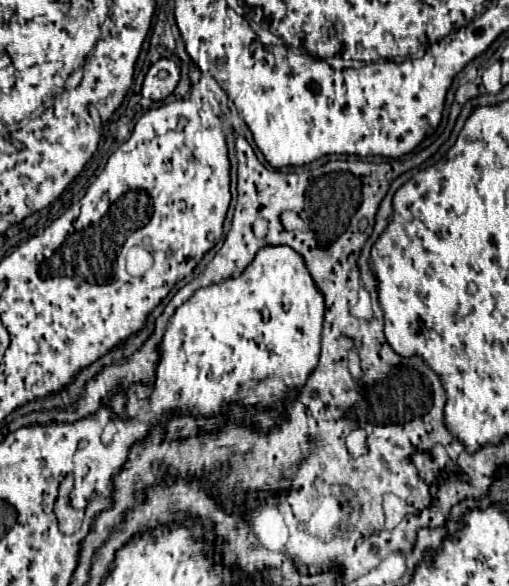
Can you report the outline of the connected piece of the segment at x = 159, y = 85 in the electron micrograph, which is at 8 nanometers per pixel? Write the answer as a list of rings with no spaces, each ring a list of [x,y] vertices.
[[[161,58],[149,68],[145,76],[143,96],[153,102],[161,102],[175,90],[177,82],[179,82],[179,66],[169,58]]]

